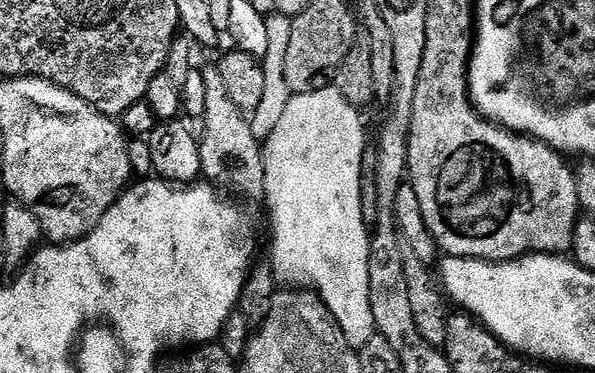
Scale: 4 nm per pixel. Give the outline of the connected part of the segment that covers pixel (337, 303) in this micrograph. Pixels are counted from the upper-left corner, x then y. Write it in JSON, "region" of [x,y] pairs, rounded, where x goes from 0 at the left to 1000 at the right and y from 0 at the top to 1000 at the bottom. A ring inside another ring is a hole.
{"region":[[[561,228],[536,244],[489,249],[479,298],[440,397],[444,544],[454,571],[454,694],[462,759],[536,788],[578,890],[585,922],[607,933],[632,893],[618,794],[618,584],[608,576],[608,421],[615,413],[615,338],[603,287],[585,279]]]}

